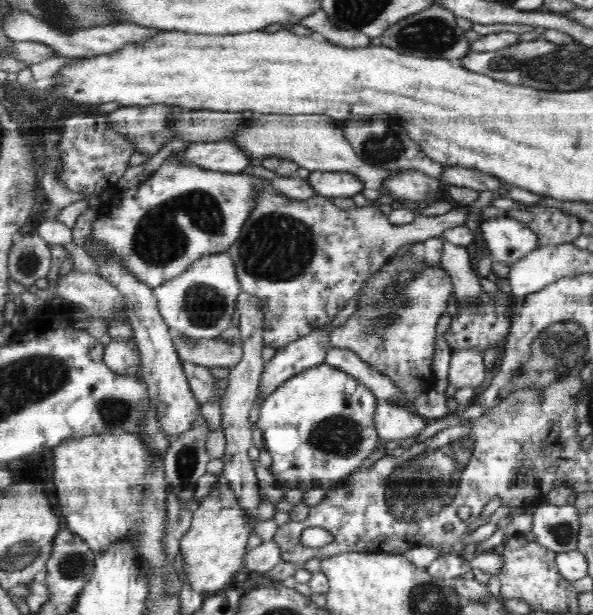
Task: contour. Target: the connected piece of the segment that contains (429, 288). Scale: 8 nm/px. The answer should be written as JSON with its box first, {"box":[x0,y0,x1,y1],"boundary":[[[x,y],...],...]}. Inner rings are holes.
{"box":[330,253,453,409],"boundary":[[[407,253],[400,257],[392,257],[384,268],[372,274],[372,277],[362,285],[359,291],[358,309],[347,321],[344,321],[344,325],[334,329],[334,333],[330,335],[331,346],[356,353],[364,362],[388,377],[403,393],[401,395],[403,400],[398,400],[396,405],[412,409],[416,399],[422,393],[434,389],[438,381],[431,368],[436,351],[434,349],[436,327],[448,308],[453,294],[452,289],[451,278],[441,265],[430,266],[421,258]]]}

